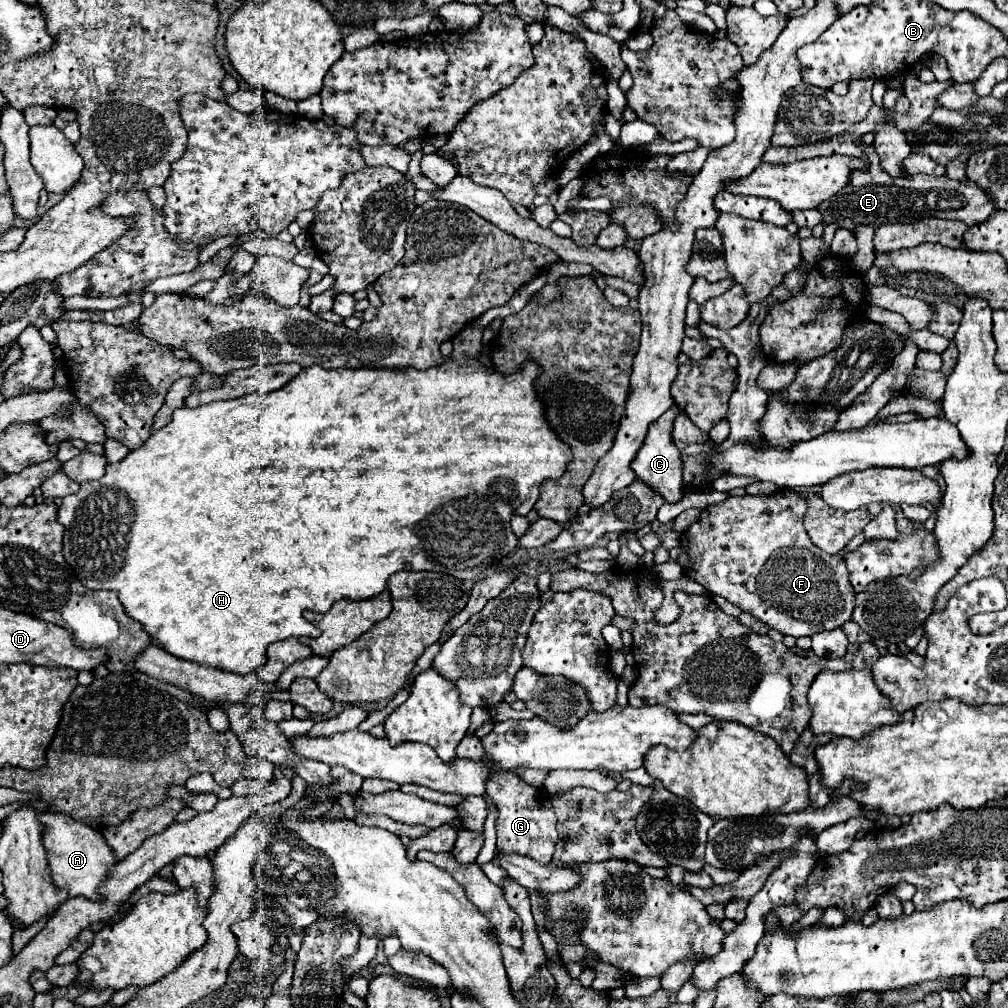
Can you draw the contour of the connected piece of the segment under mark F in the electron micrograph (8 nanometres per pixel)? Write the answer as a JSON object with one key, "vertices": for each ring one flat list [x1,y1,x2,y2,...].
{"vertices":[[781,490,777,496,731,496,721,504,705,508,699,520,681,534,681,556,677,562,683,574,699,582,705,590,723,596,781,634,799,638,841,628,851,620,855,608,855,592,849,584,847,566,841,556,831,556,815,548,803,528,803,512,805,502,793,490]]}

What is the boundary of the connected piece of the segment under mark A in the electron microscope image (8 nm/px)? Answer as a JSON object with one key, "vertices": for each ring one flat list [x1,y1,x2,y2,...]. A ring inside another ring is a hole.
{"vertices":[[41,812,39,822,43,824,43,846,47,852,47,864,51,870,53,884,57,888,65,888,71,896,85,896,89,900,99,898,97,886,105,878,105,872,113,868,113,850,107,846,103,834,87,824,81,824,67,814]]}

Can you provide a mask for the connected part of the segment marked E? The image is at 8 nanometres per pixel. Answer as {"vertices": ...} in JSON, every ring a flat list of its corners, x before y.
{"vertices":[[877,152,869,154,869,162,873,164,869,172,853,172,853,184,849,184,849,188,845,188,841,196,829,200,829,204,821,204,819,210,825,216,823,224,835,222,839,228,855,230,863,224,873,224,877,228,881,224,887,224,889,220,909,222,921,220,925,216,937,216,961,220,967,226,973,226,987,220,995,210,993,198,969,178,951,180,947,176,909,176,909,180,897,180,881,172]]}

